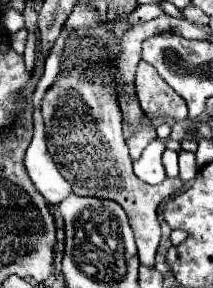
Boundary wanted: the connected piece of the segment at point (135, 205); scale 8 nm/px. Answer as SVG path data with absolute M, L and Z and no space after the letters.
M84 36L78 40L74 50L78 64L60 70L56 82L42 98L46 146L60 174L72 184L74 194L120 202L130 218L140 262L154 268L160 242L160 204L164 198L176 194L184 182L180 178L166 178L162 184L150 186L134 174L132 158L122 136L122 114L112 78L112 58L108 54L108 42L102 38Z

